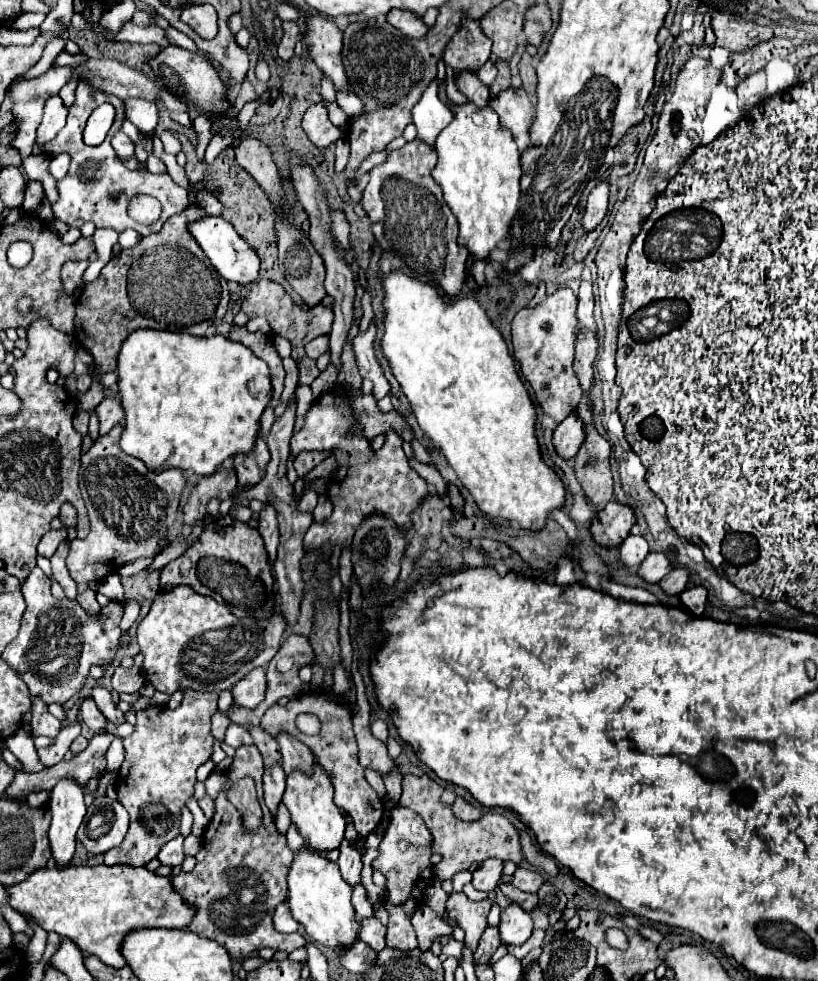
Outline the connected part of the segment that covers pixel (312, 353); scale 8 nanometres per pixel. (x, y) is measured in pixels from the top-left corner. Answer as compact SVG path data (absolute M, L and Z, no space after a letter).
M320 335L320 337L316 337L314 341L310 341L306 345L306 355L310 359L316 359L316 357L324 355L328 349L330 349L330 337L328 335Z

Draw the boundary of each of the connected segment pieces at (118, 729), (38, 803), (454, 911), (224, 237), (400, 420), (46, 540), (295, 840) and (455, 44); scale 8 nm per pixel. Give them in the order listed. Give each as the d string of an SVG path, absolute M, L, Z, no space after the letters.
M107 720L106 731L124 739L124 737L128 737L134 732L134 726L127 722L118 726Z
M39 791L30 793L26 797L26 803L32 808L38 808L45 805L49 800L49 792L48 791Z
M452 893L448 897L446 903L446 913L450 919L454 919L466 933L466 947L470 951L476 951L478 941L484 933L484 929L488 927L486 923L486 915L492 907L490 899L482 899L482 901L470 901L464 893Z
M206 217L206 219L200 219L200 221L192 223L190 225L190 233L198 241L198 245L202 247L202 251L210 259L210 263L214 265L214 269L226 281L248 285L248 283L252 283L252 281L258 279L258 271L260 271L258 251L250 243L246 243L228 221L224 221L222 217Z
M362 395L362 397L354 399L354 417L362 425L366 439L372 439L388 429L394 429L404 437L404 441L408 441L408 443L414 441L414 433L412 433L412 429L408 429L406 420L394 409L390 413L382 413L376 405L376 399L372 399L372 395Z
M50 529L50 531L42 537L42 541L40 541L40 545L38 545L38 553L44 555L44 557L52 557L54 551L56 551L56 547L58 547L64 539L66 539L66 529Z
M294 823L290 825L290 829L288 829L288 833L286 833L286 839L288 839L288 847L292 847L294 853L296 853L300 847L304 847L304 839L302 839L302 835L298 833L298 829L296 829Z
M464 19L460 31L444 51L444 63L450 65L454 73L476 73L488 61L490 45L492 41L480 31L480 21Z

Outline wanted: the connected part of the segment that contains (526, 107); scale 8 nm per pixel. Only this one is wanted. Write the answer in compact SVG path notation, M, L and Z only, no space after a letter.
M522 87L502 89L490 99L490 109L498 113L502 127L508 127L512 133L530 131L534 119L534 105Z

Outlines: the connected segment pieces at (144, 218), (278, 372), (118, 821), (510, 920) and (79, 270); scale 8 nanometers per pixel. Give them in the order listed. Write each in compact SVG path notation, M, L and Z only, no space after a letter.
M148 195L133 197L128 206L129 216L142 225L152 225L154 221L160 219L160 213L162 213L160 201Z
M236 329L232 333L232 339L234 341L240 341L244 347L252 349L252 353L256 357L260 357L262 361L268 363L270 367L270 375L272 375L272 387L274 387L274 399L278 399L282 395L282 389L284 389L284 367L282 367L282 361L272 345L272 339L264 333L248 333L246 329Z
M94 799L88 807L84 823L78 829L78 839L84 847L94 853L102 855L104 851L122 843L128 831L128 811L122 807L118 799Z
M512 903L502 911L500 919L500 939L506 945L522 945L530 935L532 935L532 919L528 911Z
M72 261L62 267L62 279L64 279L66 291L74 293L74 289L82 285L82 275L84 275L86 267L88 267L88 261Z

